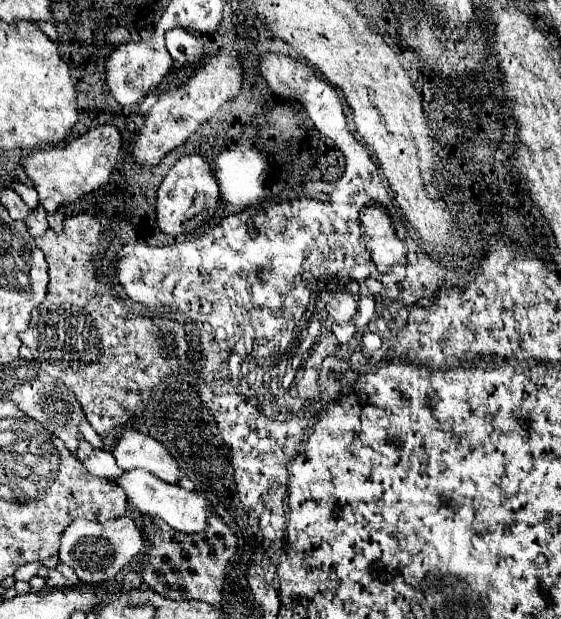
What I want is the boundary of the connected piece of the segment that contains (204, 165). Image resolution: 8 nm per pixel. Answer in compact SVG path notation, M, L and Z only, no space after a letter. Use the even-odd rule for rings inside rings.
M185 155L169 169L167 177L159 185L157 205L155 205L157 227L169 237L179 237L183 233L183 225L193 217L197 217L201 211L207 209L207 213L213 215L217 209L217 199L219 199L219 187L209 163L203 161L203 157L199 155Z

